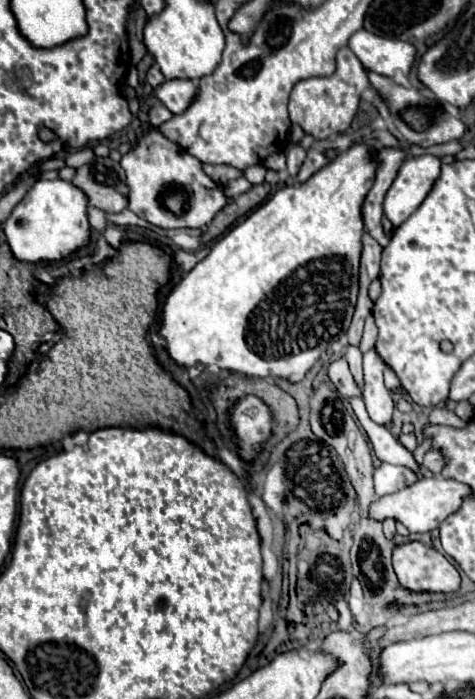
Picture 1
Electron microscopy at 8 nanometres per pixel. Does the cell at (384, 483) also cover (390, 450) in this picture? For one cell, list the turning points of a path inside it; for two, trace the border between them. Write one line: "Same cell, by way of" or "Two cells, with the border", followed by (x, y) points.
Two cells, with the border (379, 463), (385, 462), (393, 465), (404, 465), (405, 467), (409, 467), (409, 469), (412, 469), (413, 471), (415, 471), (416, 474), (418, 474)

